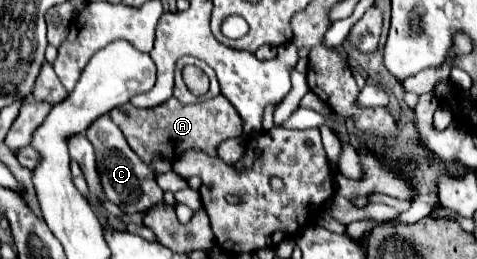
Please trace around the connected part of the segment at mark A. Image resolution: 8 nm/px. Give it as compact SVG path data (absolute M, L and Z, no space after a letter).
M175 96L155 108L135 108L133 104L117 106L109 112L111 120L121 128L131 150L147 164L153 166L153 158L179 160L189 150L201 150L209 156L217 156L217 146L229 138L241 136L241 118L225 96L209 98L203 104L181 104Z

